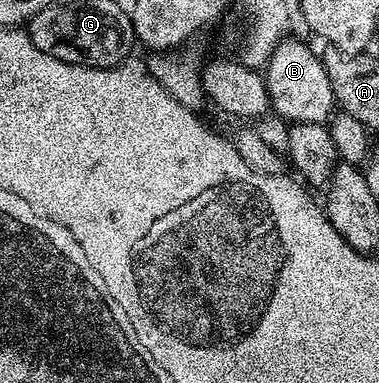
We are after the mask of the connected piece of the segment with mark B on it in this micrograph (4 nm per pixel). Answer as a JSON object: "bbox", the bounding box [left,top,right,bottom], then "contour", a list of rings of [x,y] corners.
{"bbox":[264,38,336,124],"contour":[[[283,38],[275,46],[270,63],[264,69],[270,106],[273,115],[282,117],[290,124],[326,124],[335,115],[336,101],[321,55],[317,51],[314,53],[306,43],[302,38]]]}

